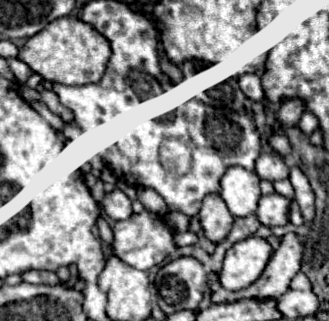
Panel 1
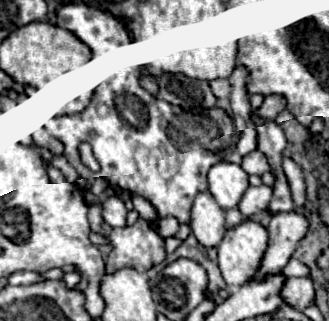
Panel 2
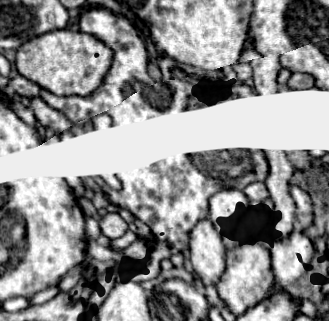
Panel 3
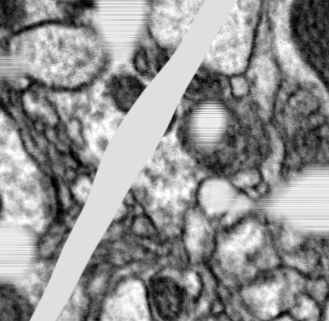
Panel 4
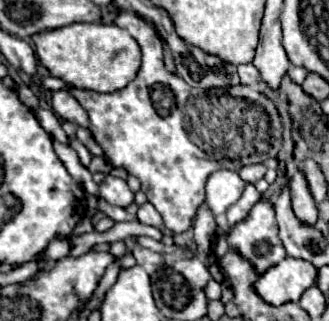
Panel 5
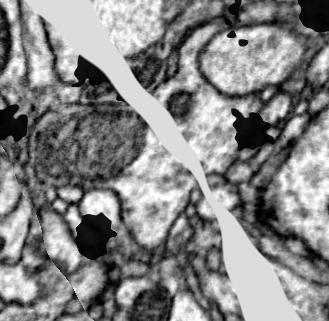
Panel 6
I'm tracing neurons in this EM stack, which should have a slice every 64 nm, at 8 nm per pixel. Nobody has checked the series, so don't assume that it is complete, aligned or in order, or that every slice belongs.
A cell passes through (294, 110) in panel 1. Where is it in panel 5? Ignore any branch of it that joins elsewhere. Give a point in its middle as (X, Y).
(315, 84)

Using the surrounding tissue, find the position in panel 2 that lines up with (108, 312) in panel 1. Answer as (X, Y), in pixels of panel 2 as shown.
(107, 315)

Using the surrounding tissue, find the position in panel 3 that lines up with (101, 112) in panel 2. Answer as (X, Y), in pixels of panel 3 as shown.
(106, 97)

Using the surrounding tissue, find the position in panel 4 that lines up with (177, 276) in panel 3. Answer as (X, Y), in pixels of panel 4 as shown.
(172, 260)

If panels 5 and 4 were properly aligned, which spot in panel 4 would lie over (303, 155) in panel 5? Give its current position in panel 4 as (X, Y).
(296, 165)

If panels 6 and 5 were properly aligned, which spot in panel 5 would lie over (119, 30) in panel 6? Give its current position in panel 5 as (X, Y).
(222, 24)

